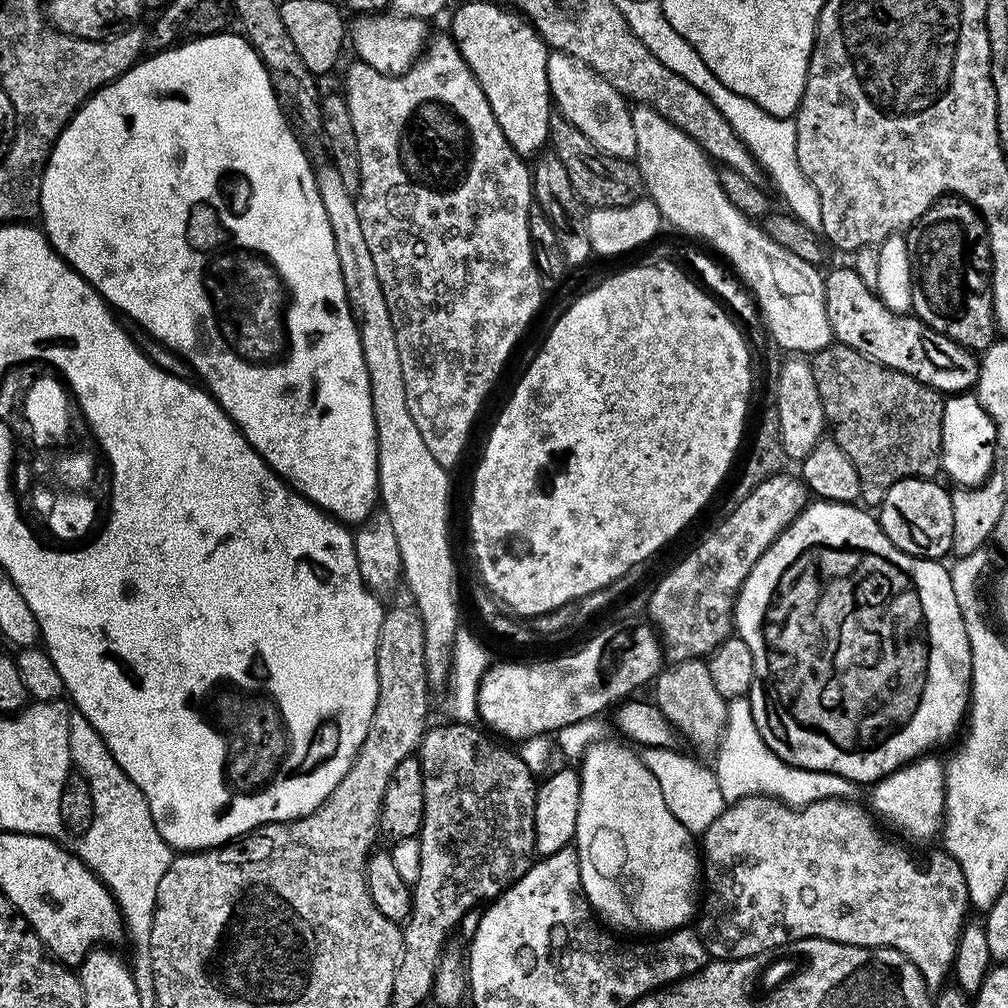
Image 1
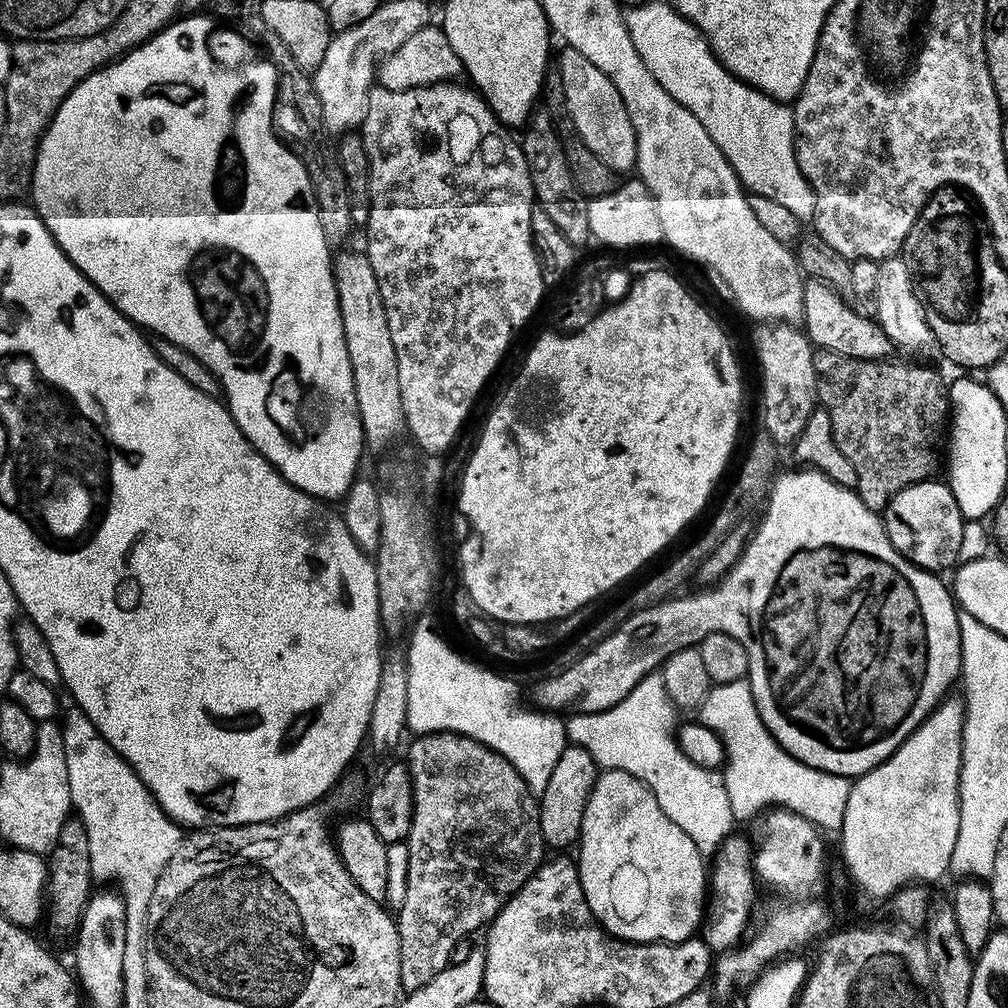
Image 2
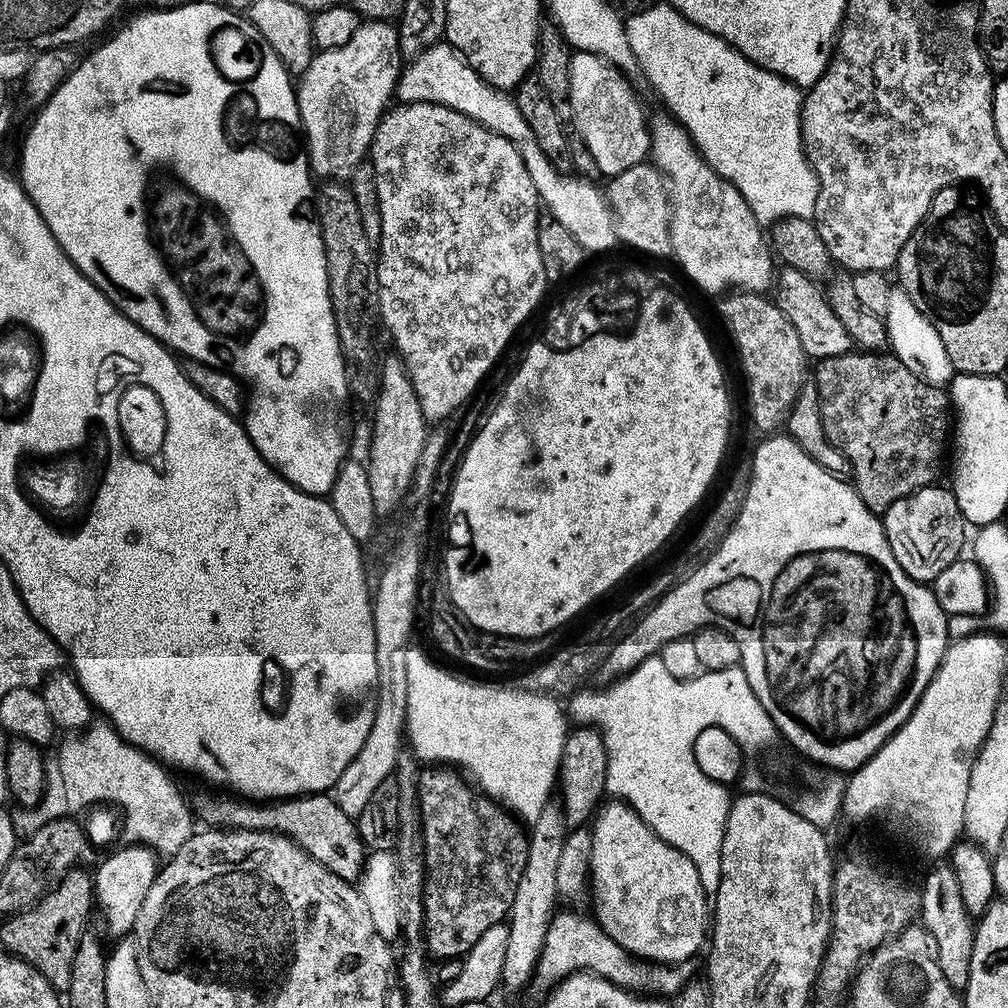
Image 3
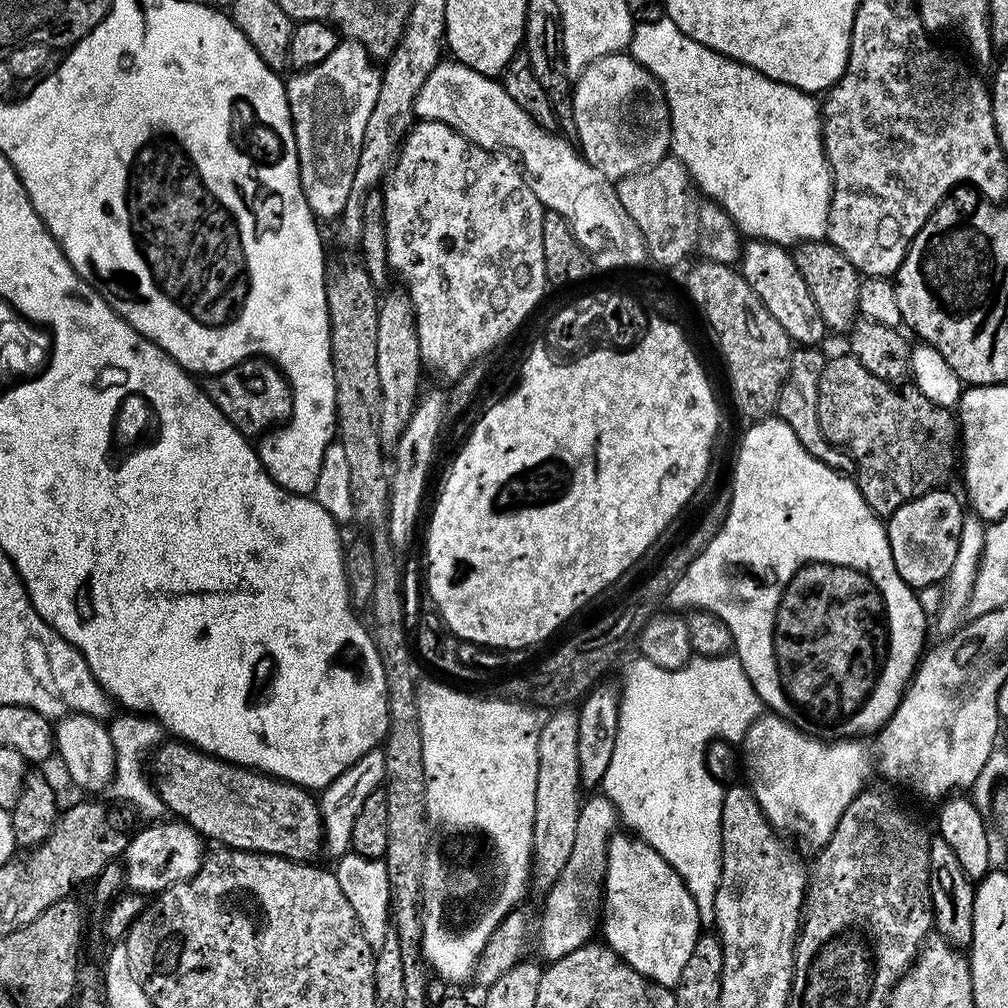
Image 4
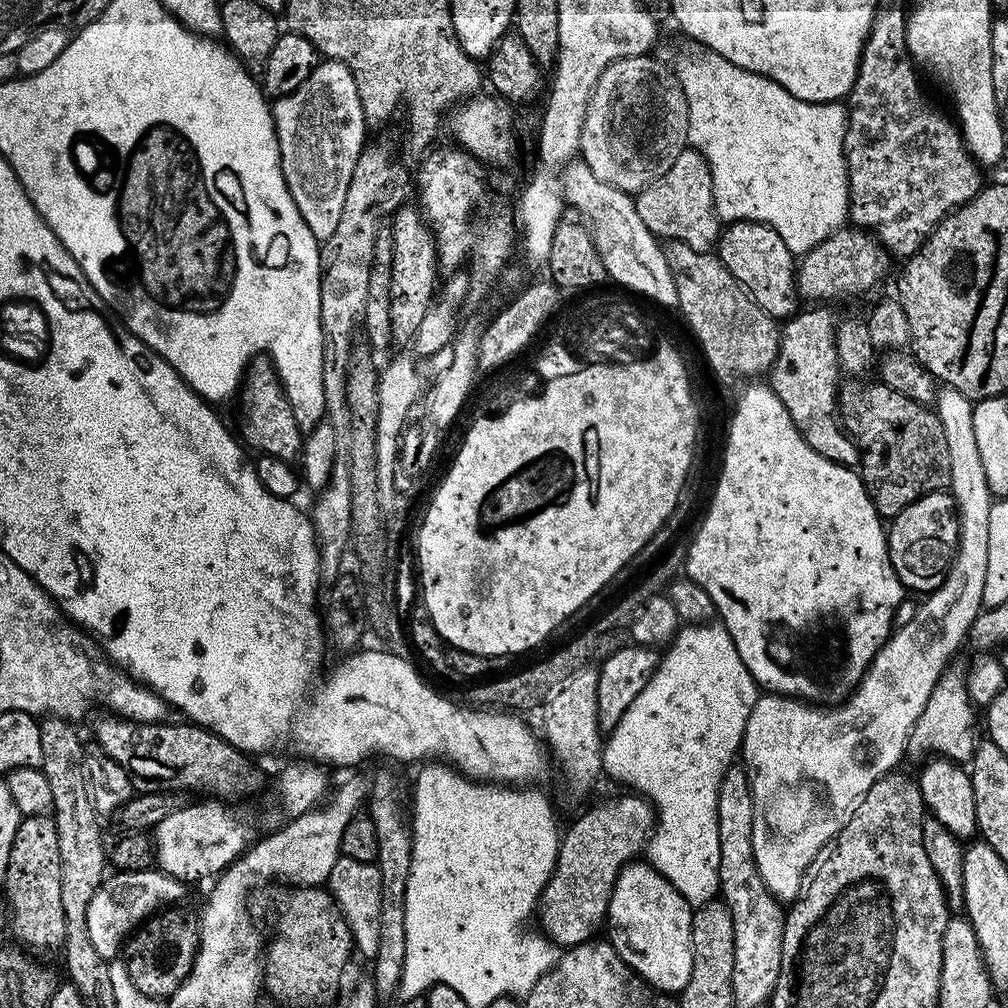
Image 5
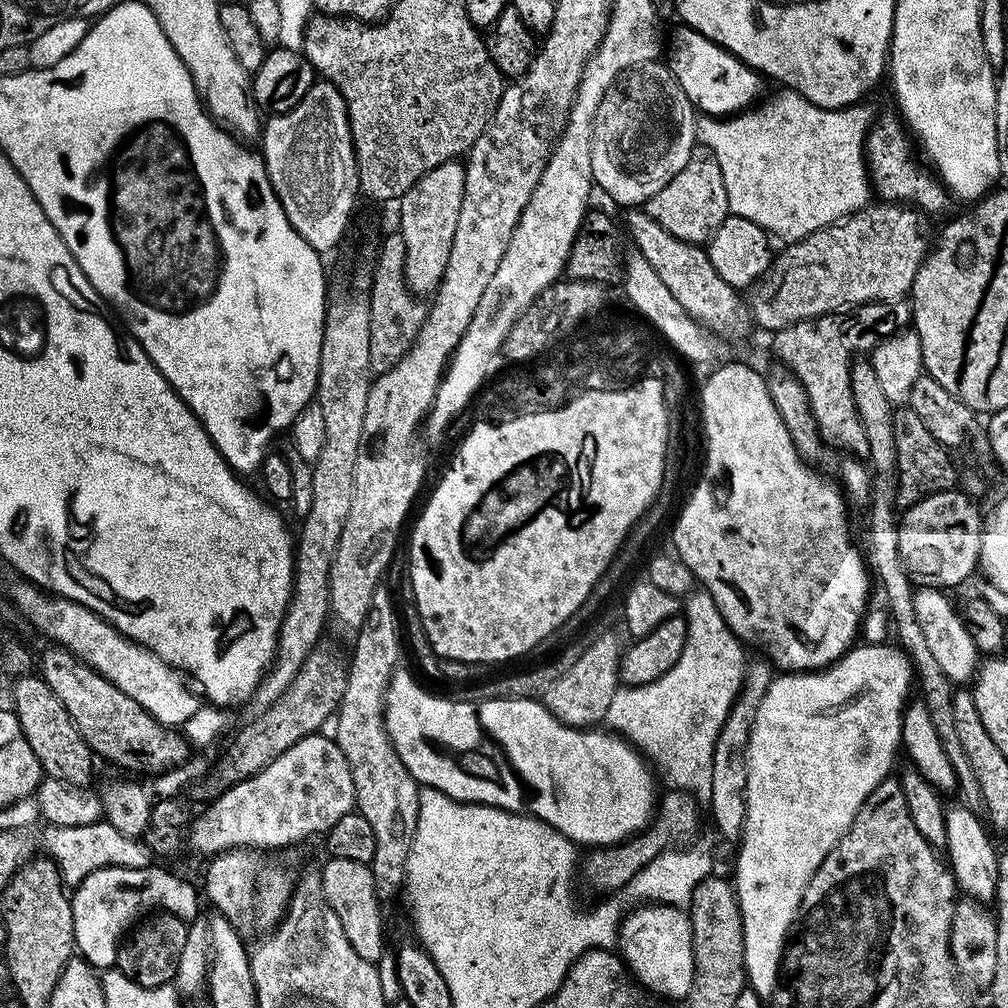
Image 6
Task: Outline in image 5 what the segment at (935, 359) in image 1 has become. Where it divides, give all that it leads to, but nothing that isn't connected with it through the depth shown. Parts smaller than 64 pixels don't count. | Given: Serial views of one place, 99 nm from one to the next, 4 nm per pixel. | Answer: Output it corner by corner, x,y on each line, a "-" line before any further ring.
737,220
729,223
720,233
718,241
720,261
734,274
734,278
752,297
752,301
777,321
783,322
797,311
796,290
797,261
788,249
782,234
765,224
753,220

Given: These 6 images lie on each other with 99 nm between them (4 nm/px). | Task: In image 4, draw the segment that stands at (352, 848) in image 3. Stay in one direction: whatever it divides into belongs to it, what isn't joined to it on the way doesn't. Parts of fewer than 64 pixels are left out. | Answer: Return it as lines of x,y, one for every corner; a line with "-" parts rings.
172,738
169,741
169,744
161,743
151,753
150,780
165,809
169,813
173,812
177,821
188,824
205,841
217,840
217,845
243,852
265,852
301,862
315,861
315,856
319,852
321,854
325,843
323,818
320,816
317,797
309,789
291,784
289,780
275,779
254,768
242,768
229,760
220,760
192,744
185,744
183,740

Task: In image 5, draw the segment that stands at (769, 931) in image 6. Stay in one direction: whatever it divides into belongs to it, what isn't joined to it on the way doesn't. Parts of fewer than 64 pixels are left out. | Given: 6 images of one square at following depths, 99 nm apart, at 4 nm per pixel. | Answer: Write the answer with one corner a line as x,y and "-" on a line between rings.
947,386
937,391
934,401
934,411
942,422
942,430
946,430
946,446
950,449
950,491
956,499
956,514
960,517
956,556
944,581
923,597
924,604
922,600
916,616
906,625
897,627
888,637
845,704
837,708
815,708
815,703
801,702
791,696
764,694
750,710
744,731
742,764
748,774
754,802
754,862
764,885
781,902
795,901
801,895
804,872
810,862
814,862
818,850
829,844
842,826
850,822
852,809
866,790
870,790
878,778
893,771
899,765
896,763
906,756
912,727
918,722
922,710
926,710
934,686
949,667
948,659
966,644
974,622
985,607
983,591
989,561
989,517
994,494
986,482
978,441
974,439
973,407
973,401

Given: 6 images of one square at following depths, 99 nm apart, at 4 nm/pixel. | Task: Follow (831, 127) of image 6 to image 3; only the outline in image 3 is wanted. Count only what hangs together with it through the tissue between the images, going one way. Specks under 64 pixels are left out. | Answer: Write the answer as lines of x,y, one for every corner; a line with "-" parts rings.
657,2
650,10
645,12
633,12
627,17
624,29
626,38
630,42
630,50
634,50
639,71
644,71
644,76
648,79
648,84
660,95
660,100
665,104
667,111
684,127
690,134
690,138
696,143
696,149
702,154
702,158
715,172
722,178
726,178
742,194
742,198
750,206
754,218
761,226
771,226
779,221
785,220
788,216
811,217
816,199
818,198
818,186
816,185
816,175
812,173
812,167
808,165
808,159
804,153
804,142
800,133
800,106
802,103
801,89
797,88
790,80
784,80
778,74
750,62
734,46
730,46
722,38
710,34
702,26
690,22
687,18
672,7
668,2

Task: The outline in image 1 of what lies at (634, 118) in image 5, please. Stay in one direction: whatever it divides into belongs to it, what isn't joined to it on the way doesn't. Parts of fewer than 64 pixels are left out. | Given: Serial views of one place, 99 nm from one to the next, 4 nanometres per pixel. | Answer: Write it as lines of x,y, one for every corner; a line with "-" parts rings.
554,51
548,53
546,74
548,75
548,91
552,94
559,115
565,116
574,126
578,126
578,130
582,130
582,134
586,138
590,138
590,142
594,142
594,146
598,146
602,152
616,156
619,160
632,160
635,157
636,139
634,138
632,108
629,101
621,96
618,90
614,90
614,86
610,86
610,82
606,82
606,78
602,78
594,70
590,70
590,66
578,62
578,58

